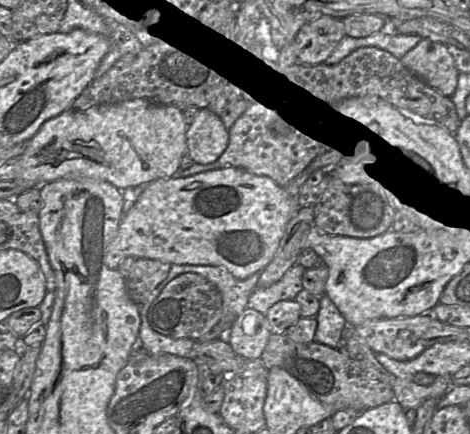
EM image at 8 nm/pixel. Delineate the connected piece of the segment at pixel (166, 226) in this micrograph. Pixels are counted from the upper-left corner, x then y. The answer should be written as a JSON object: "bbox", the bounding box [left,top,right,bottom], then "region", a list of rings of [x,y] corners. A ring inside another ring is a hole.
{"bbox":[106,167,299,280],"region":[[[234,167],[217,168],[215,170],[201,172],[184,178],[161,178],[149,184],[139,196],[133,207],[124,214],[116,237],[110,243],[106,255],[106,265],[109,269],[115,270],[126,257],[148,258],[163,261],[175,265],[208,265],[224,267],[235,278],[244,280],[251,275],[262,272],[273,260],[280,242],[284,236],[288,223],[299,210],[297,198],[291,196],[288,191],[279,186],[274,180],[266,176],[252,174],[246,170]]]}

